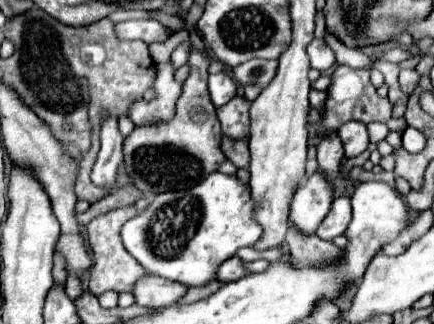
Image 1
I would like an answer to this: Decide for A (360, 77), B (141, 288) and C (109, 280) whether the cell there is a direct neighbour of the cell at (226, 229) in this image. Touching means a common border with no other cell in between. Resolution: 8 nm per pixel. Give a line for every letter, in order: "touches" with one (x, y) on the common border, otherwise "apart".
A: apart
B: touches (170, 279)
C: touches (126, 248)

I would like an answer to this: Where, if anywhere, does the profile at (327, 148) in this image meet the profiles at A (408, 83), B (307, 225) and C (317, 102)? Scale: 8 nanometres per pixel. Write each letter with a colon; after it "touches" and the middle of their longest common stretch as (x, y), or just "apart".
A: apart
B: touches (325, 173)
C: apart

